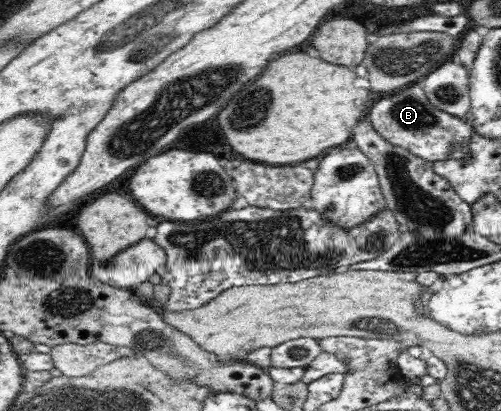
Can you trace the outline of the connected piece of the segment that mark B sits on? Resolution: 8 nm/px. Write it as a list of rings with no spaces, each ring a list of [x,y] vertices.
[[[418,82],[396,92],[391,97],[381,98],[371,105],[371,126],[377,130],[383,139],[389,142],[392,149],[401,146],[411,154],[419,156],[423,160],[439,161],[447,158],[466,161],[470,158],[468,143],[473,127],[465,118],[453,117],[440,109],[437,109],[425,96],[425,91]]]

